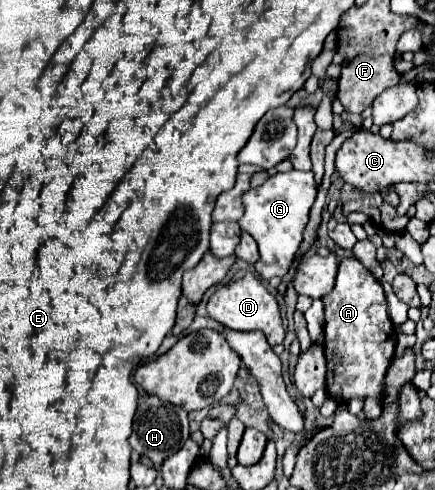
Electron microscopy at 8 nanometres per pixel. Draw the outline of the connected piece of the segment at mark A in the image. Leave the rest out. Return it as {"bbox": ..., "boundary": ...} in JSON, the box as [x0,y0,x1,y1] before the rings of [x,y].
{"bbox":[324,258,396,404],"boundary":[[[344,258],[338,266],[336,286],[324,298],[324,352],[328,360],[326,390],[330,398],[344,404],[352,398],[378,398],[384,404],[384,376],[396,352],[396,328],[388,316],[382,284],[356,258]]]}

